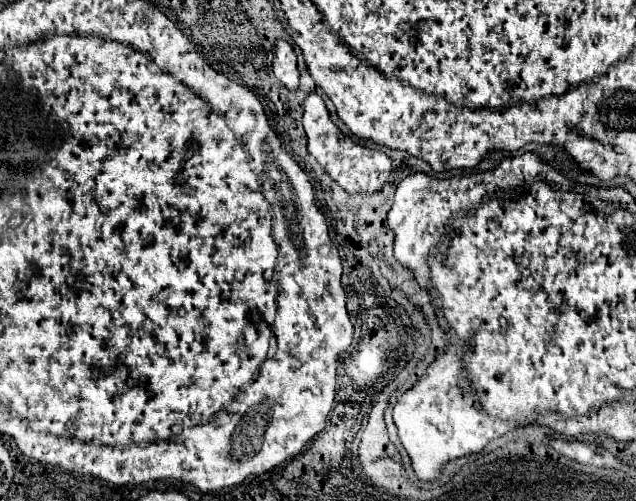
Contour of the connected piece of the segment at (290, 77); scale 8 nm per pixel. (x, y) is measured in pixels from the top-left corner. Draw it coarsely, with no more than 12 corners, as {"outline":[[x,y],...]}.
{"outline":[[274,46],[274,76],[290,90],[298,90],[298,68],[292,46]]}

